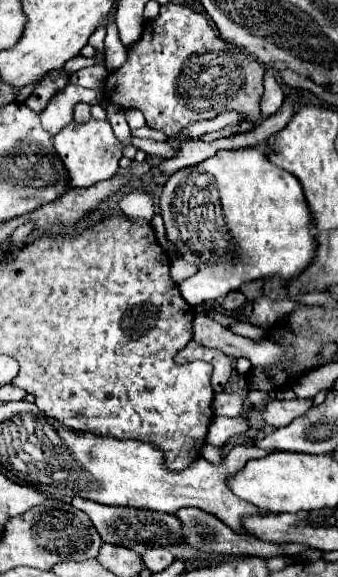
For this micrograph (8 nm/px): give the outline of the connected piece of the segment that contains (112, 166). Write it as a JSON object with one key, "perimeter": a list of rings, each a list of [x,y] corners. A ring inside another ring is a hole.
{"perimeter":[[[89,120],[87,124],[67,124],[59,134],[55,134],[53,138],[55,150],[59,152],[65,168],[69,170],[69,178],[71,178],[71,186],[77,188],[87,188],[93,186],[101,180],[109,180],[117,174],[119,170],[119,160],[121,160],[121,144],[113,134],[113,128],[109,124],[109,120]]]}

